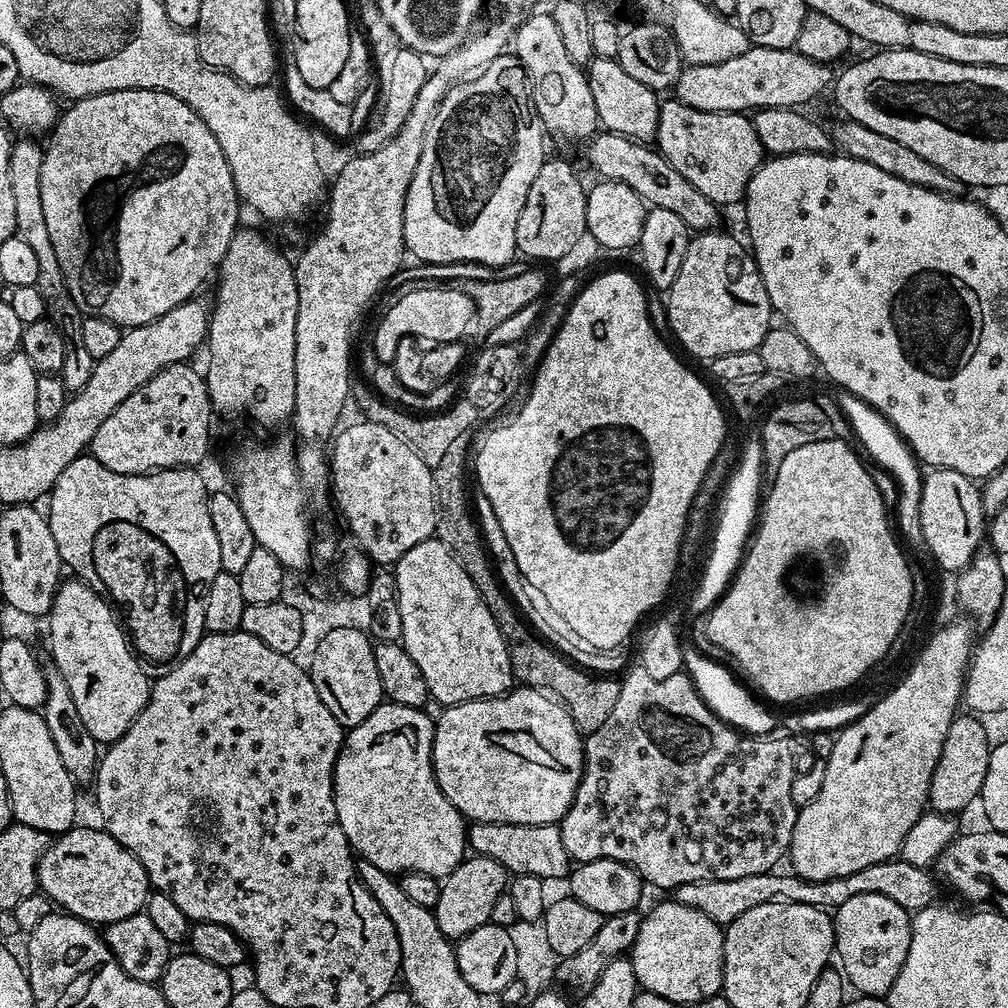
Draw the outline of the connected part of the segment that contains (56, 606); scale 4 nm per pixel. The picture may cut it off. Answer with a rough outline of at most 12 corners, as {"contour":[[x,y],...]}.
{"contour":[[65,579],[46,617],[51,663],[107,746],[150,677],[113,605]]}

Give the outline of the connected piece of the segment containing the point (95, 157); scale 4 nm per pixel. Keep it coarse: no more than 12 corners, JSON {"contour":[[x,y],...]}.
{"contour":[[156,88],[75,101],[42,210],[81,313],[154,322],[238,231],[218,138]]}

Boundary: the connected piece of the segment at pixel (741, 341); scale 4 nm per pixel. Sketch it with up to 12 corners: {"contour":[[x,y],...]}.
{"contour":[[689,239],[668,324],[701,362],[759,349],[774,317],[749,249]]}

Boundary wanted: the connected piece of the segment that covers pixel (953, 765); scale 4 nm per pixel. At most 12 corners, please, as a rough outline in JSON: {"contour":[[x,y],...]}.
{"contour":[[957,715],[930,782],[933,812],[979,797],[993,745],[985,721]]}

